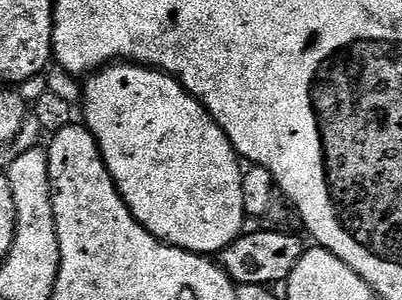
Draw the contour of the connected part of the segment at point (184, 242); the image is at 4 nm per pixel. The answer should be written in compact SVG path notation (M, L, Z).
M111 63L87 76L84 81L80 110L86 118L84 124L90 134L96 139L98 150L102 152L102 162L108 167L108 171L114 180L114 186L118 188L119 195L130 208L130 213L145 227L148 232L167 245L175 245L178 249L186 249L190 253L203 255L218 255L223 249L227 249L232 242L241 237L244 232L242 224L248 221L244 211L244 191L242 190L243 162L238 152L232 147L228 135L210 117L210 112L193 97L175 77L169 77L161 69L151 69L145 65L133 63Z

